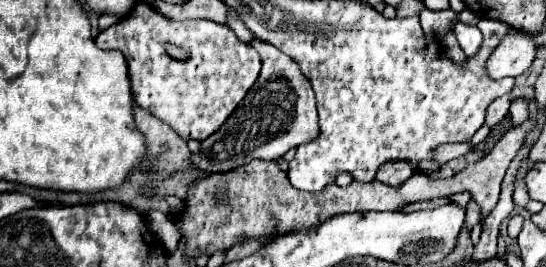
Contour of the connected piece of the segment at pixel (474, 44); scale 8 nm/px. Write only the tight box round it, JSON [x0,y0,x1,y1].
[454,23,482,57]

